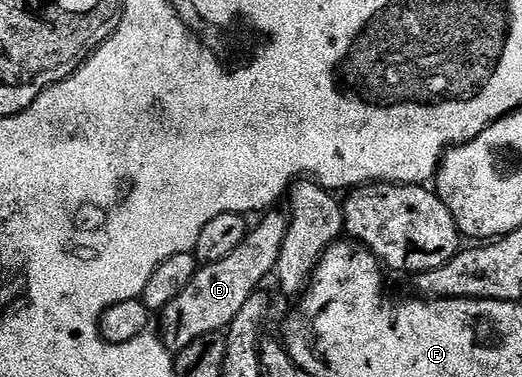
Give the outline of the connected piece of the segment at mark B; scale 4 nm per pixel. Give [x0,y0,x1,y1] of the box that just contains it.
[160,211,288,351]

